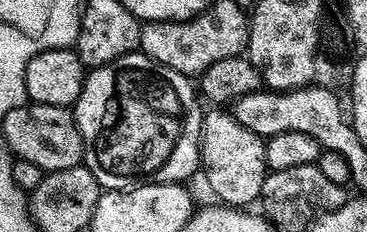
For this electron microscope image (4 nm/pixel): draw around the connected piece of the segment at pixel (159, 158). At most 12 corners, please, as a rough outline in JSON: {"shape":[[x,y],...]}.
{"shape":[[143,53],[84,76],[83,166],[104,191],[201,170],[189,76]]}

